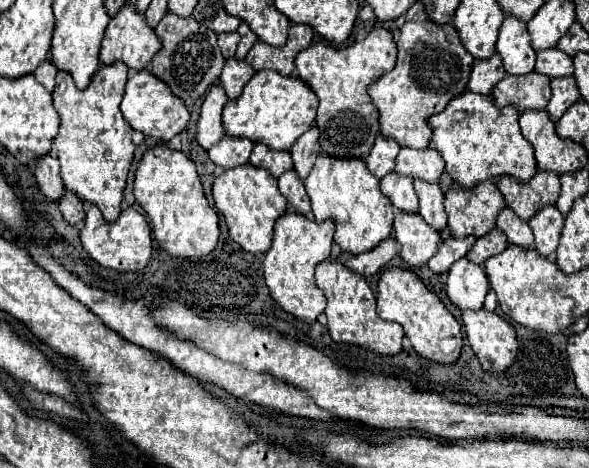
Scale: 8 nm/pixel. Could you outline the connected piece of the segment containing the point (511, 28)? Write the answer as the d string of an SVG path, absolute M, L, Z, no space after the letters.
M507 16L499 30L497 52L503 60L505 72L513 76L525 76L533 72L535 66L535 50L531 50L527 24Z

